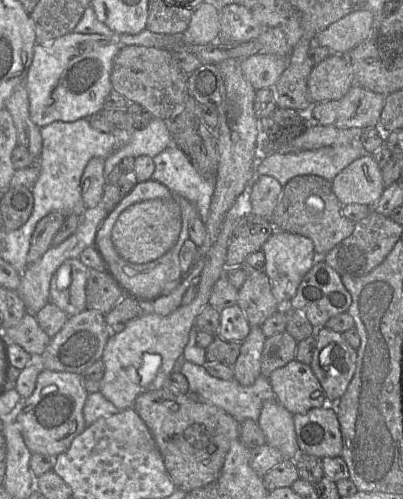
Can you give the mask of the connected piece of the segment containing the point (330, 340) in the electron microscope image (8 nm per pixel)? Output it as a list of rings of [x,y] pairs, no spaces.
[[[326,327],[316,330],[316,346],[309,364],[320,382],[328,404],[334,404],[346,391],[356,368],[357,351],[344,339],[342,333]]]

